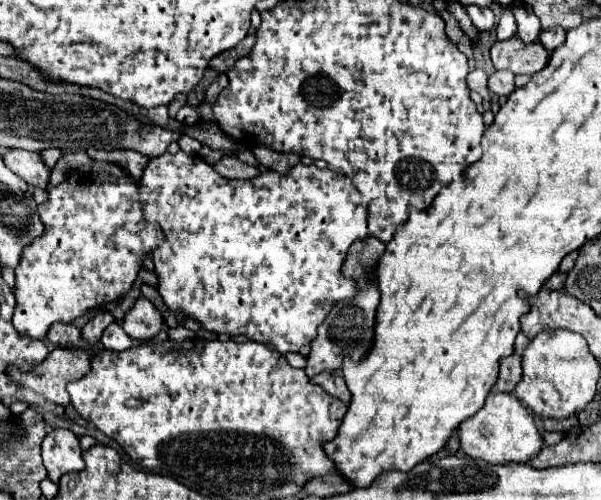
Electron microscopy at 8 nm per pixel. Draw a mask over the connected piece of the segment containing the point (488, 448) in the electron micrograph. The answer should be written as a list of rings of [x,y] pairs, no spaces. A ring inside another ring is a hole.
[[[491,391],[487,397],[485,417],[471,417],[459,425],[459,443],[469,457],[483,459],[487,463],[527,463],[543,447],[543,439],[529,411],[513,393],[501,391]]]

